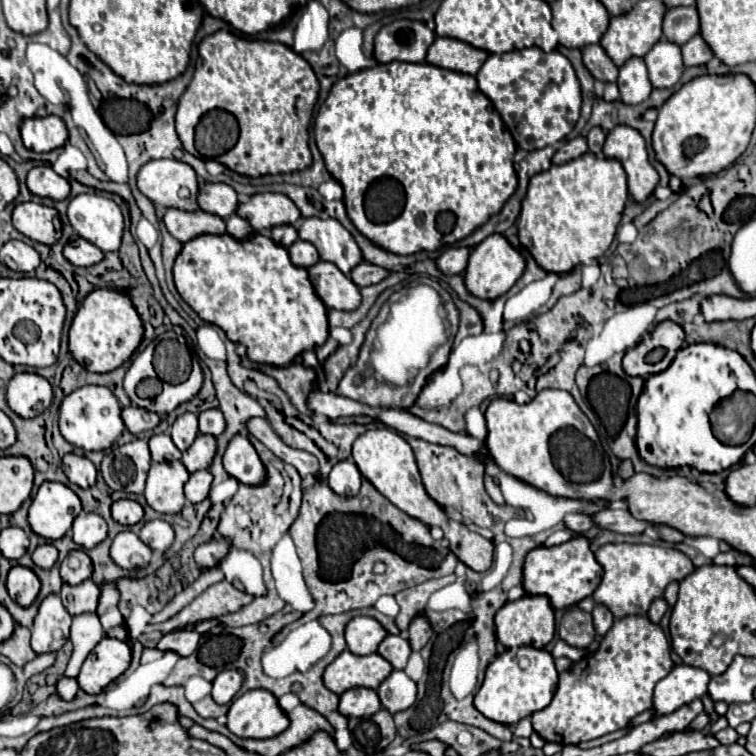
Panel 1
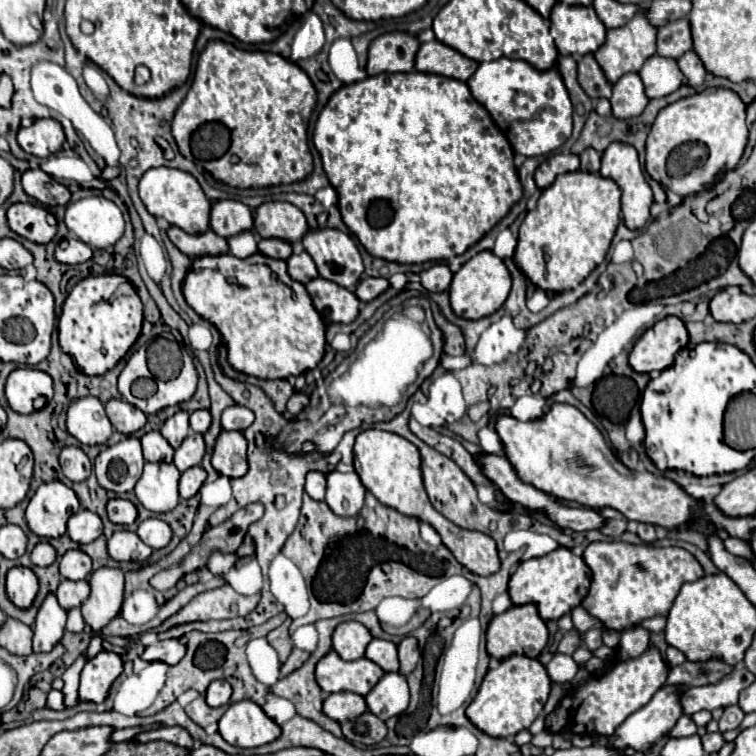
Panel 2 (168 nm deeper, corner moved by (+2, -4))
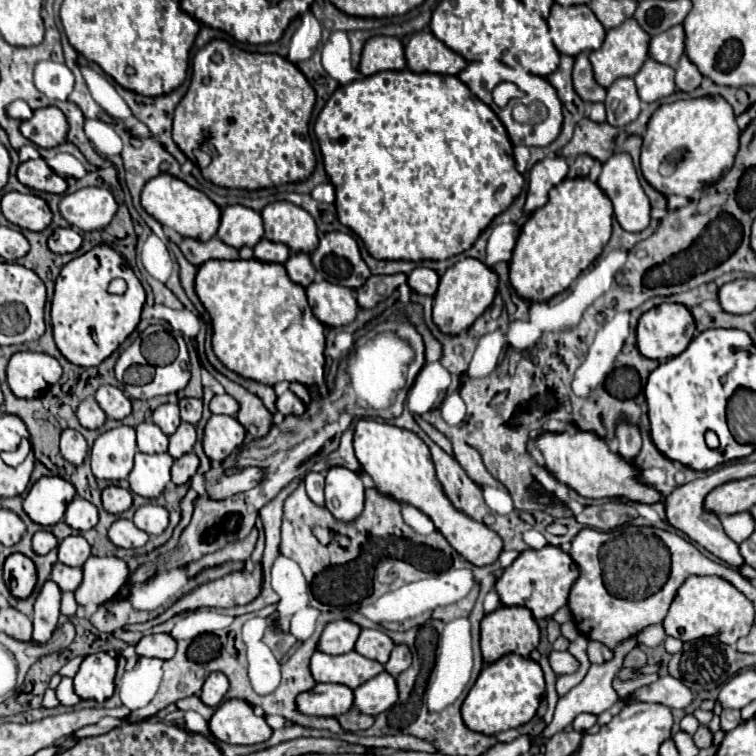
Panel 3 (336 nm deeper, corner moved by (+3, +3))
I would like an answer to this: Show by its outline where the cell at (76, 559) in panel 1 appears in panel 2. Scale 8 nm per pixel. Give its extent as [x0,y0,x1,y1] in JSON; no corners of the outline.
[59,549,91,581]

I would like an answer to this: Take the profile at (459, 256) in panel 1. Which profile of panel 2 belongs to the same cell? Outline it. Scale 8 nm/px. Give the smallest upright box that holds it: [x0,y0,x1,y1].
[421,263,453,291]

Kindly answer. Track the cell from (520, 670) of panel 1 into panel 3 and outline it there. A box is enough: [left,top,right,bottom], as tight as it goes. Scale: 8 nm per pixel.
[462,654,546,736]

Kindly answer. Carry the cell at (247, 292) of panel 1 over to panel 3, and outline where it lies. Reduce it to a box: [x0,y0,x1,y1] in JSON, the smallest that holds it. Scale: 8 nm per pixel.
[196,258,324,386]

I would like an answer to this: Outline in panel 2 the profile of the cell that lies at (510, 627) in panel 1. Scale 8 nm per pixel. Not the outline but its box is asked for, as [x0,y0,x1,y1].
[487,603,549,659]

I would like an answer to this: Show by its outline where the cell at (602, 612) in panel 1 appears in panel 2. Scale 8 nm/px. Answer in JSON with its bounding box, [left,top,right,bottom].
[585,629,603,651]

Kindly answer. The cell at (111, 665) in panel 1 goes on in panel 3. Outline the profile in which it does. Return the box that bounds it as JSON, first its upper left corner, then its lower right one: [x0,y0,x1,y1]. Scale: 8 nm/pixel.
[74,652,116,702]

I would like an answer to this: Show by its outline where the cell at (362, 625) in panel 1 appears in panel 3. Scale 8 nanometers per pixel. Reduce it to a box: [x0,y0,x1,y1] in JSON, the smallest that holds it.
[318,620,360,654]

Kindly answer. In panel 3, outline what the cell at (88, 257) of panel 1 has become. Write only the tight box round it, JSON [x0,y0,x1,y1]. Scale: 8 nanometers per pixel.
[48,228,82,254]

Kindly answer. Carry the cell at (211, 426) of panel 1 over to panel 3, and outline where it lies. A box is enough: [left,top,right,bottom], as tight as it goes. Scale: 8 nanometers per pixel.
[178,398,202,424]

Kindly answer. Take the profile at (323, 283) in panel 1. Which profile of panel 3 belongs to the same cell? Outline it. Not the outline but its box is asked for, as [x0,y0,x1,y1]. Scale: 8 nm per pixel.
[306,282,358,328]

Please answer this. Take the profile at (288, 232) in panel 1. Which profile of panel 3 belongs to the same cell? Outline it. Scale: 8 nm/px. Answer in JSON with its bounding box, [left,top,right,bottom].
[254,240,290,264]

